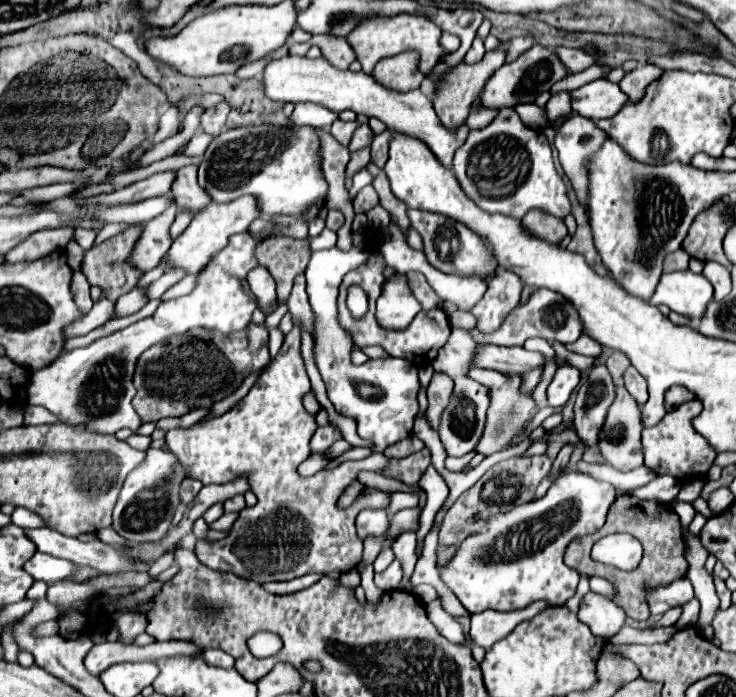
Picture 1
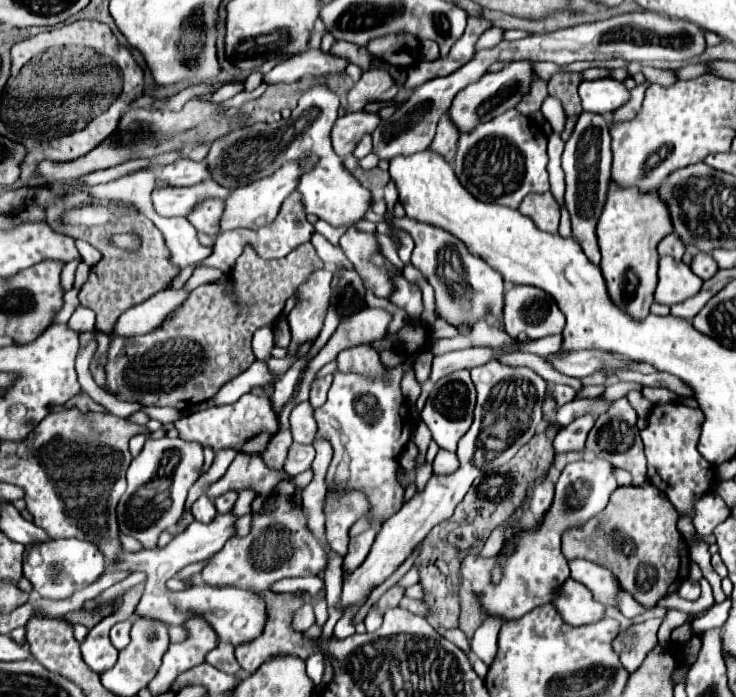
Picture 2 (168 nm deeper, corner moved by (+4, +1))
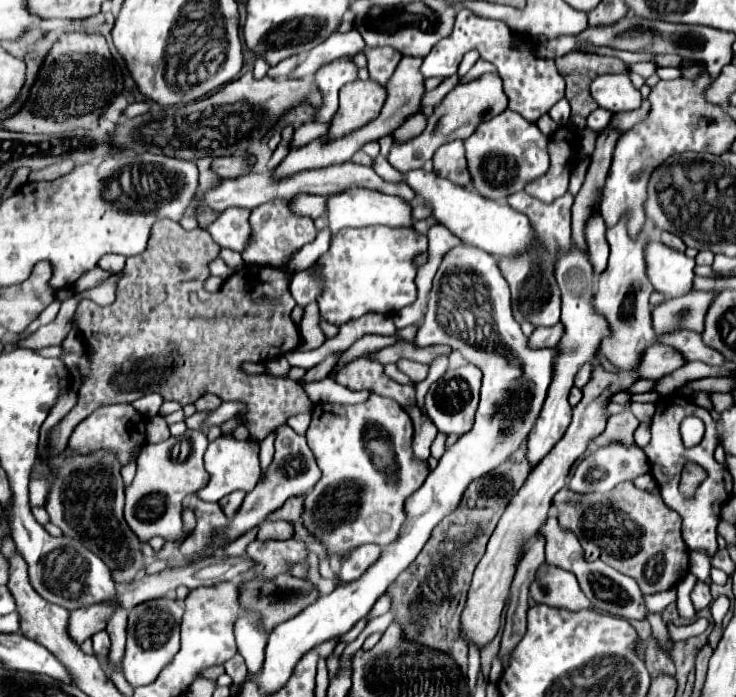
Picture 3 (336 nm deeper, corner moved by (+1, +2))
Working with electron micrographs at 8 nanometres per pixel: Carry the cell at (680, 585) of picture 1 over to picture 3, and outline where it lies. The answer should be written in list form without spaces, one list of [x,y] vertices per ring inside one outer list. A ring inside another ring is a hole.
[[[697,582],[693,592],[691,592],[691,600],[693,600],[693,608],[699,612],[703,608],[707,608],[711,604],[711,592],[709,592],[709,586],[705,582]]]

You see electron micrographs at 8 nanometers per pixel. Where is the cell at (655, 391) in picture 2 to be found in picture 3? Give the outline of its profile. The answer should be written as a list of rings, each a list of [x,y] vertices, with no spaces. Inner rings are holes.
[[[633,402],[630,406],[632,413],[639,420],[639,422],[650,423],[655,413],[655,404]]]

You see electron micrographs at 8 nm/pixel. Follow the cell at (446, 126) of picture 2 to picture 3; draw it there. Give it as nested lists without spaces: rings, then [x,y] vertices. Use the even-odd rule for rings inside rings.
[[[461,140],[445,144],[437,150],[437,154],[433,156],[433,170],[441,178],[447,178],[457,186],[471,188],[471,174],[467,170],[465,148],[463,148]]]

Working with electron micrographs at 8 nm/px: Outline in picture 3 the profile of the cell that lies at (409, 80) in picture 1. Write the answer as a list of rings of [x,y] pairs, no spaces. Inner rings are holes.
[[[355,80],[341,88],[339,110],[329,122],[329,138],[341,138],[377,118],[387,98],[387,90],[371,80]]]

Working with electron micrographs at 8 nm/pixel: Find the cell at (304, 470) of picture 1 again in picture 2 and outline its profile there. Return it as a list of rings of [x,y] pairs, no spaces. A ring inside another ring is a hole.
[[[236,455],[224,477],[220,477],[216,483],[212,483],[204,493],[210,499],[220,497],[224,491],[242,491],[250,489],[256,495],[266,497],[274,485],[280,481],[290,481],[288,473],[284,469],[272,469],[268,467],[260,457],[250,457],[250,455]]]

